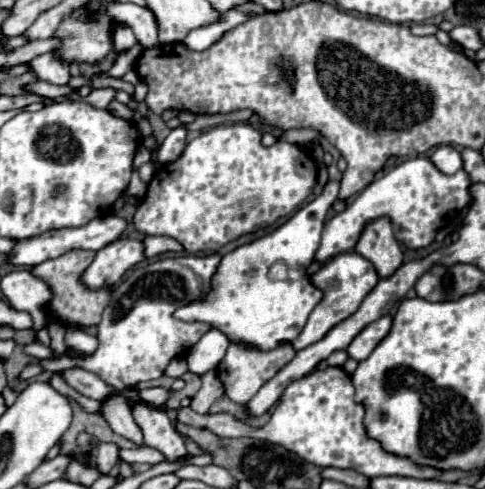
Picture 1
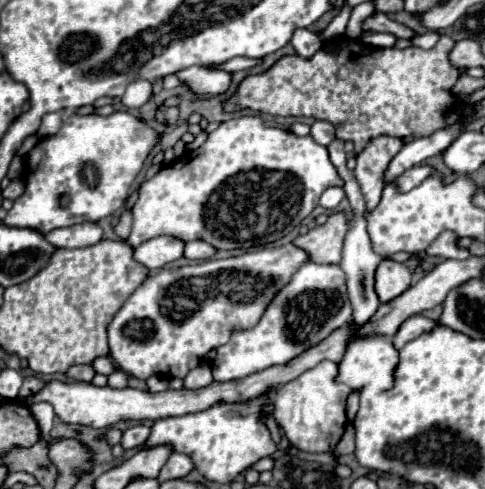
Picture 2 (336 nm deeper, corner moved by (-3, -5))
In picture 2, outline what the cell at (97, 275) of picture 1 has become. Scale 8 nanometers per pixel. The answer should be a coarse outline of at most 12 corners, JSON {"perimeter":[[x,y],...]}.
{"perimeter":[[174,236],[146,240],[134,258],[150,270],[184,256],[184,242]]}

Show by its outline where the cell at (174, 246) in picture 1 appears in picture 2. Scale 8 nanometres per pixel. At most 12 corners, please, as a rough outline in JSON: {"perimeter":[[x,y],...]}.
{"perimeter":[[204,240],[186,244],[188,260],[210,260],[218,250]]}

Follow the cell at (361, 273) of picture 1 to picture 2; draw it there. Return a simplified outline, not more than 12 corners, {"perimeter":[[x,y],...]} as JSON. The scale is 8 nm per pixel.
{"perimeter":[[302,264],[216,348],[230,382],[286,364],[352,316],[336,264]]}

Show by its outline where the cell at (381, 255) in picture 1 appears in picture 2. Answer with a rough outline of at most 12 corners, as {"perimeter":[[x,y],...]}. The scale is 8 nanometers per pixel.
{"perimeter":[[390,258],[376,270],[376,292],[386,304],[410,286],[412,274]]}

